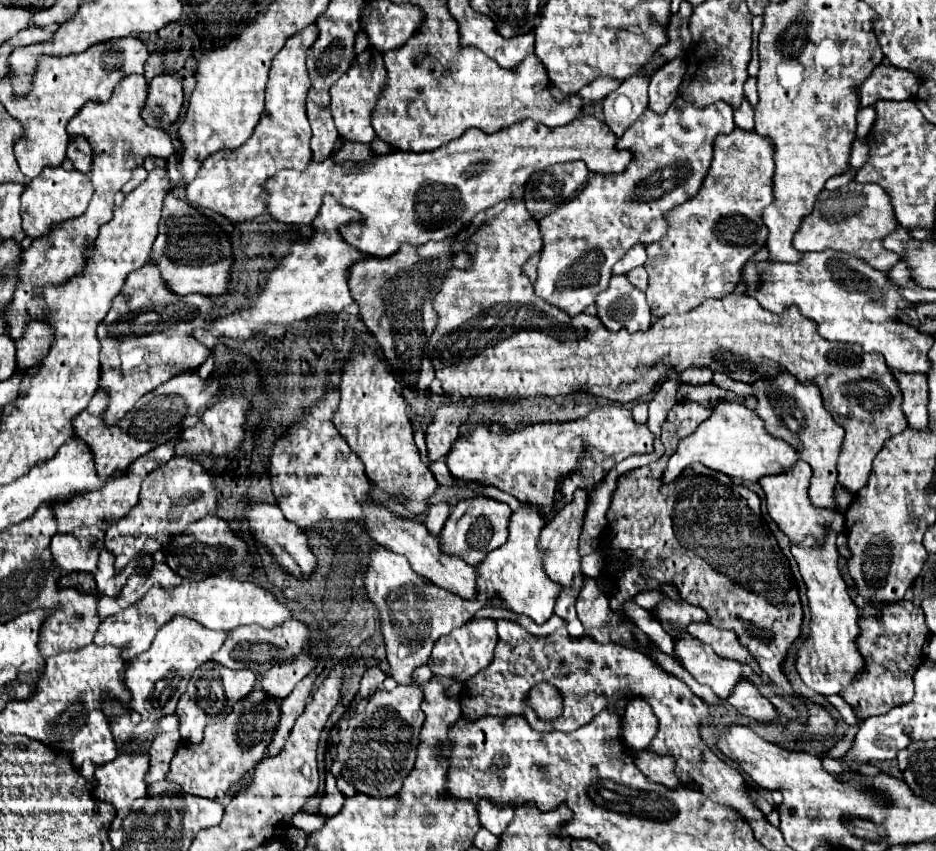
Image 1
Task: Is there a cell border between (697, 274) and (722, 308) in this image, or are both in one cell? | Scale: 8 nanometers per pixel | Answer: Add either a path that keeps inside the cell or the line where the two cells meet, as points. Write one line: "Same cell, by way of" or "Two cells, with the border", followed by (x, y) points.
Two cells, with the border (679, 312), (693, 310), (701, 305), (701, 303), (704, 303), (705, 299), (724, 299), (727, 295), (734, 292)

